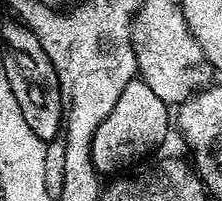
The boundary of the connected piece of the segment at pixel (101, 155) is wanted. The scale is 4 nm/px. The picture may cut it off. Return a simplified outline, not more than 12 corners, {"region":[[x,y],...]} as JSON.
{"region":[[131,80],[94,134],[97,173],[120,174],[167,138],[169,105]]}

